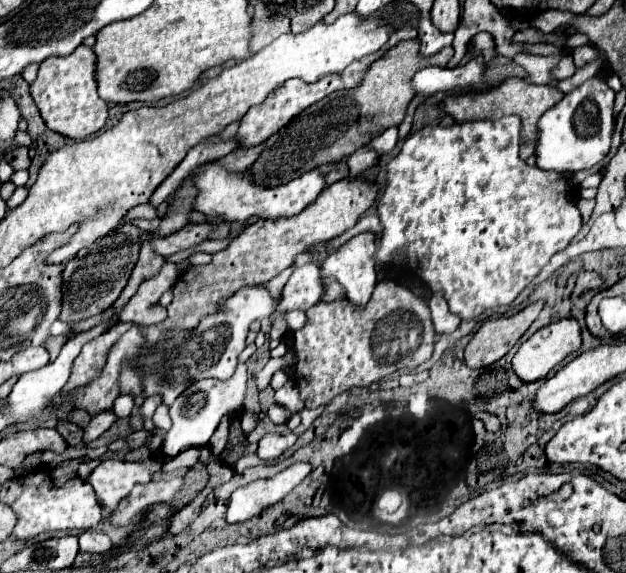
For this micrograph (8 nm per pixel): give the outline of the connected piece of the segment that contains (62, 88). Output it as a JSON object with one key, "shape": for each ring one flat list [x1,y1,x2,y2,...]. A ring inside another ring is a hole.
{"shape":[[78,45,66,57,48,57,40,63,38,77,30,83,30,95,40,109,46,127,66,135,70,139,86,139,100,131,108,117,108,105,98,97,96,91,96,57,94,51,86,45]]}

